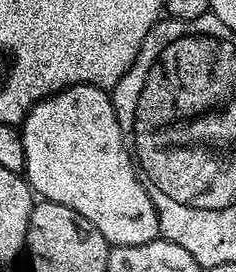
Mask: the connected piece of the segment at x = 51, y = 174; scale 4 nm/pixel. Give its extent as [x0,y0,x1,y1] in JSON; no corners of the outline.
[21,84,158,246]

